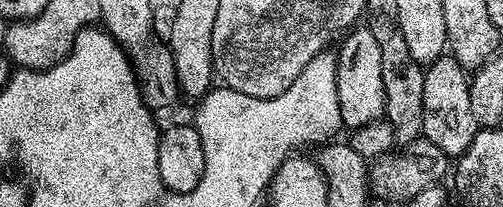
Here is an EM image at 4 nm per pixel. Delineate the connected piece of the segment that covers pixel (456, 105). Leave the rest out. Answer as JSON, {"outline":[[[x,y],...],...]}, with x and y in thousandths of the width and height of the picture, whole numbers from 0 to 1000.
{"outline":[[[883,256],[869,295],[847,309],[841,348],[845,372],[845,507],[841,512],[839,667],[861,681],[869,720],[877,720],[893,758],[911,758],[932,720],[940,662],[956,623],[940,565],[940,527],[932,493],[930,348],[901,280]]]}

